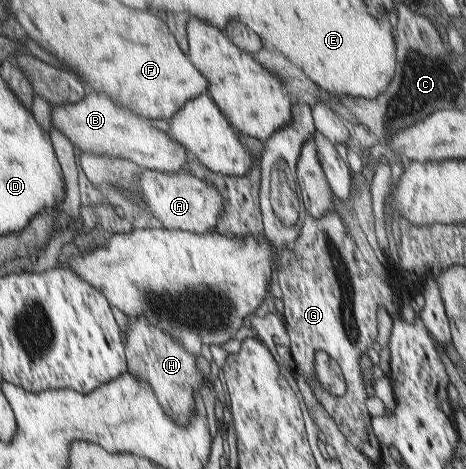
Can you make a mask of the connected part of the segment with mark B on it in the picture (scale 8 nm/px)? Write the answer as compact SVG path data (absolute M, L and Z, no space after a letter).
M87 92L82 102L53 106L51 122L80 152L130 160L142 170L178 174L185 163L191 161L188 150L182 144L172 140L168 133L154 128L150 120L138 116L122 104L112 102L107 94Z

